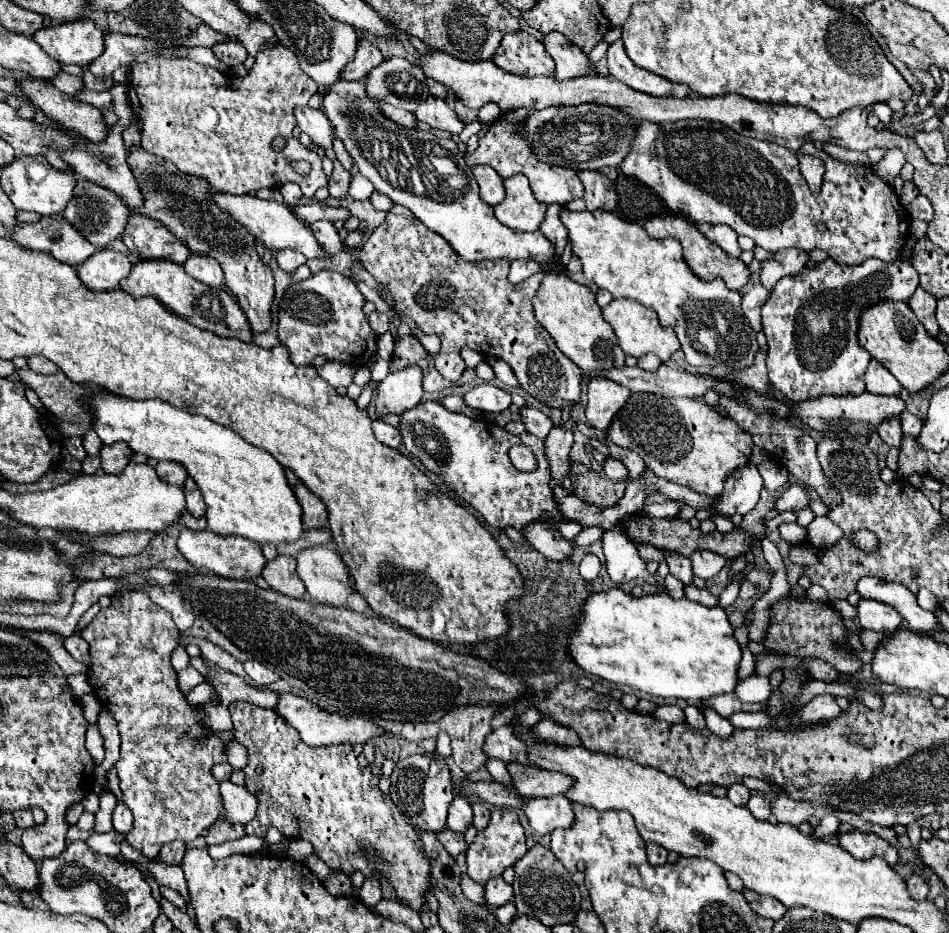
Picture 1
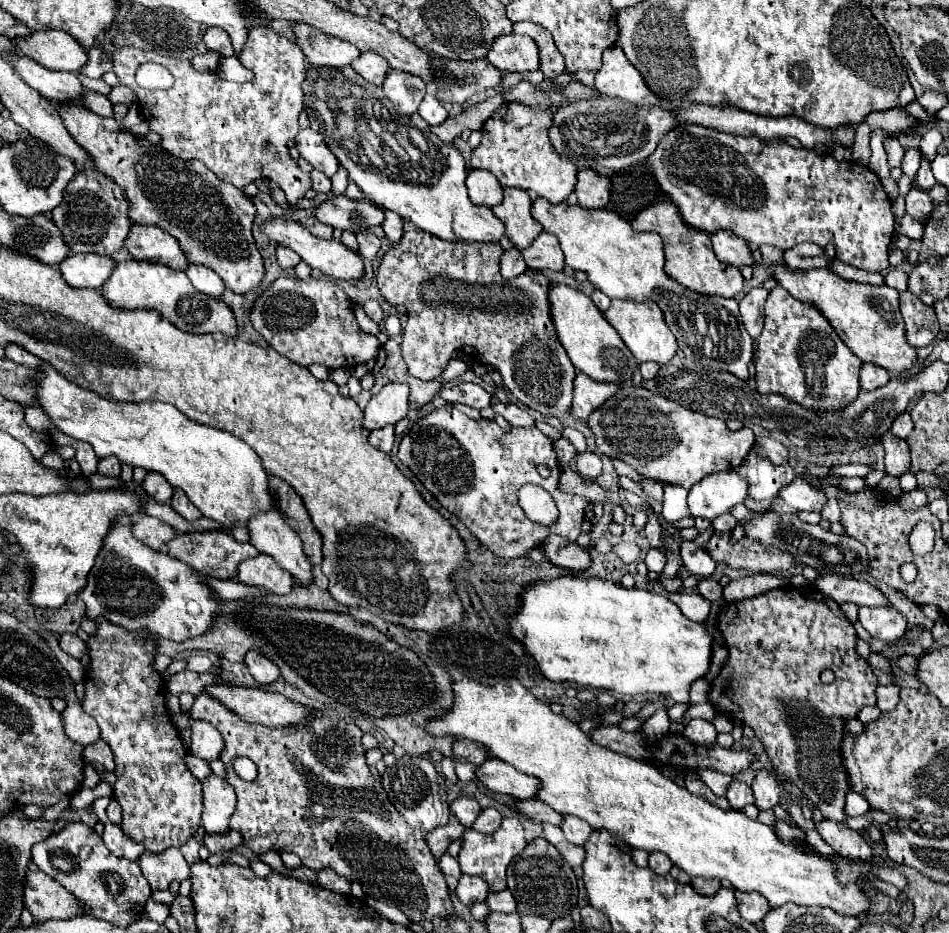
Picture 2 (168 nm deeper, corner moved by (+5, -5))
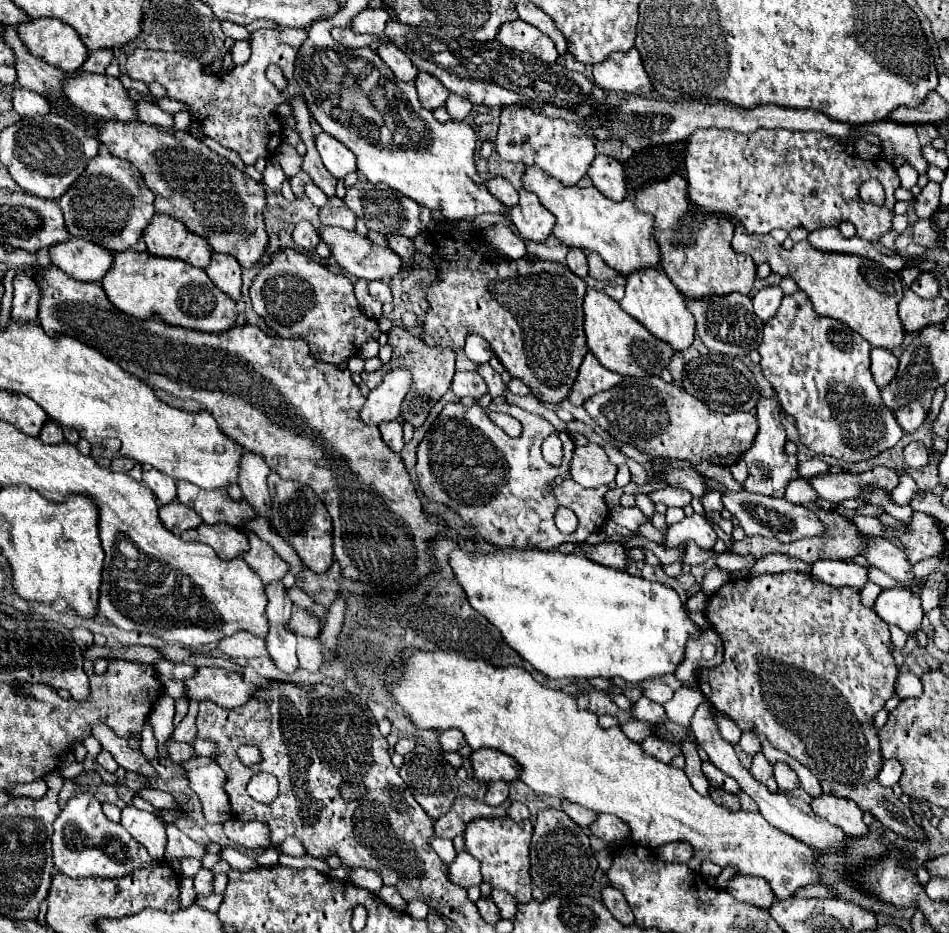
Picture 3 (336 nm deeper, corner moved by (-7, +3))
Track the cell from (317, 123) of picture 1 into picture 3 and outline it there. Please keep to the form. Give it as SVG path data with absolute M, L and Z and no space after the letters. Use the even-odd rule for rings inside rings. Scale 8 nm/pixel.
M321 132L319 136L315 136L315 146L317 146L317 152L321 154L325 168L335 178L345 178L347 174L357 170L355 154L351 154L349 148L343 148L343 144L339 144L339 140L331 138L327 132Z

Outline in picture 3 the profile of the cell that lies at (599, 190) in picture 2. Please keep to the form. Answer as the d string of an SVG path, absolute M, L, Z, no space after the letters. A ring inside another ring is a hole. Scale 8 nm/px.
M597 154L591 168L589 178L593 186L611 200L623 200L626 197L626 176L621 162L609 156Z

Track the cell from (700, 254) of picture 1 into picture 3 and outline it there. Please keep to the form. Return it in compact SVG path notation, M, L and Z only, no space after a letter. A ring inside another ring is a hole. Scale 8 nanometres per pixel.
M671 176L663 182L655 182L633 200L641 212L655 216L657 242L663 252L663 272L677 284L677 288L689 298L723 296L731 292L749 294L755 282L755 262L747 254L735 254L731 248L733 222L723 216L707 216L691 206L687 200L687 182L681 176Z

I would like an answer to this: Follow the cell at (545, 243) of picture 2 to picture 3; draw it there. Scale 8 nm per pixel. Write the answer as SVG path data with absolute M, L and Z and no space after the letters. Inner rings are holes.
M569 248L567 266L569 266L569 270L575 272L579 278L585 278L585 276L587 276L587 258L585 258L583 250L579 250L579 248Z

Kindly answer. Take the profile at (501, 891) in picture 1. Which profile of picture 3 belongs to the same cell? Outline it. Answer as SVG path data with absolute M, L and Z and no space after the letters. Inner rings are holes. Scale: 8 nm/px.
M461 852L455 858L455 864L449 866L449 874L451 874L451 880L463 888L481 886L481 882L483 882L481 864L467 852Z

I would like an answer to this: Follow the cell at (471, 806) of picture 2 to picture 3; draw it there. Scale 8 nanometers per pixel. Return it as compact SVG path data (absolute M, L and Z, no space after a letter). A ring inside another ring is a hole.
M491 782L489 784L489 790L485 794L485 804L489 806L501 806L505 800L507 800L507 794L509 794L509 784L507 782Z

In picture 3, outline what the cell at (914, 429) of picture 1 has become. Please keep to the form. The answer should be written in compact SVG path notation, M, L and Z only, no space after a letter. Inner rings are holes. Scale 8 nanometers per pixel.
M911 402L911 404L907 404L907 408L901 408L899 414L895 414L895 416L897 416L899 426L905 432L915 432L925 420L925 410L919 402Z

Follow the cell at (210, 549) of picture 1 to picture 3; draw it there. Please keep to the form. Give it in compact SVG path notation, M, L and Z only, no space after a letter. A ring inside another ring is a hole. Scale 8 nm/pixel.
M201 524L199 528L187 530L181 538L187 542L209 544L223 560L239 558L249 548L247 534L229 524Z

